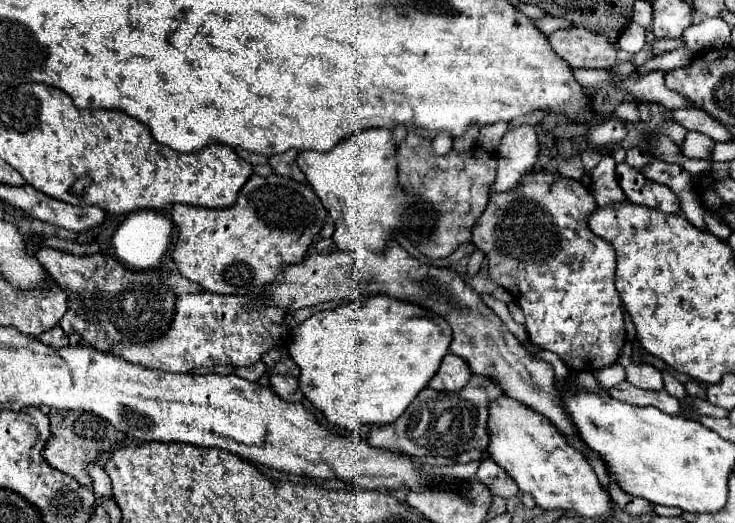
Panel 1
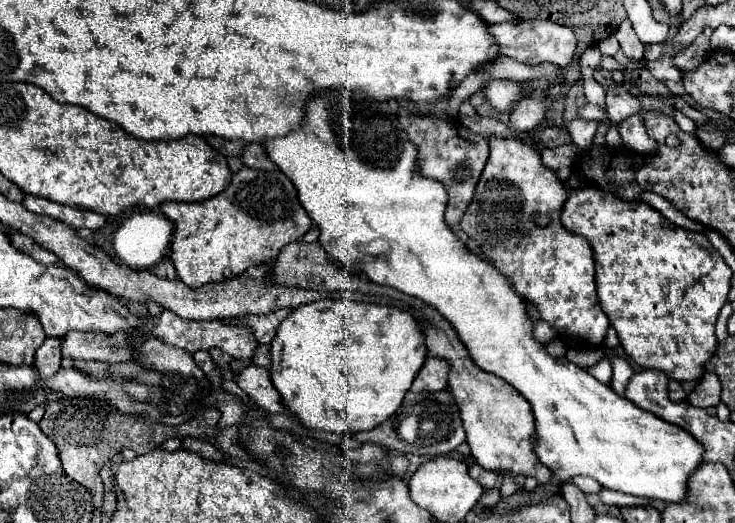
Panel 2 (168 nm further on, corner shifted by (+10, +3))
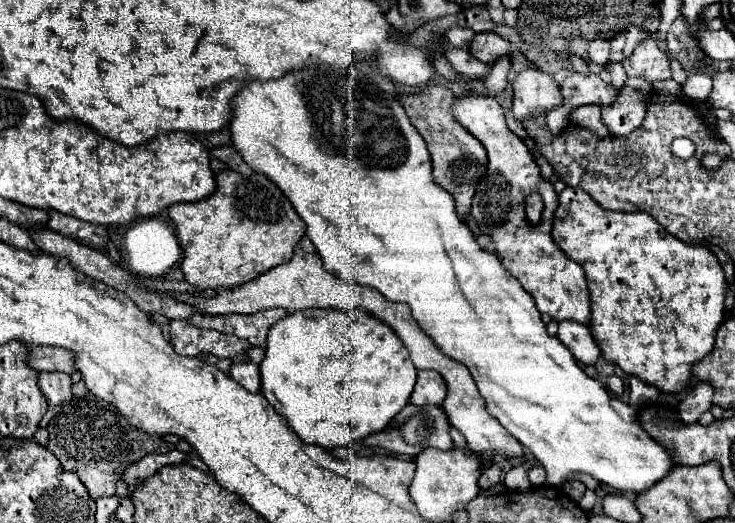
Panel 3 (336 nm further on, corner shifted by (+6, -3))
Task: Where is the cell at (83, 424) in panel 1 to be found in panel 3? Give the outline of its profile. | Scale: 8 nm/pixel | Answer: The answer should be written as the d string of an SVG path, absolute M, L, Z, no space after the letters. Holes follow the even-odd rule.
M96 396L74 398L62 404L62 410L48 424L50 440L48 450L60 460L66 470L78 474L92 500L114 496L116 478L128 466L154 452L170 452L170 444L162 436L150 436L134 428L112 404L98 400Z

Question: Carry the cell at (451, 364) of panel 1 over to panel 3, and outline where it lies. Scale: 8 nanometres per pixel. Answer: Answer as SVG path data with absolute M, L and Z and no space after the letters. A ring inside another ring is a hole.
M420 370L410 402L416 406L442 404L444 398L446 398L446 382L442 380L442 376L438 376L438 372Z

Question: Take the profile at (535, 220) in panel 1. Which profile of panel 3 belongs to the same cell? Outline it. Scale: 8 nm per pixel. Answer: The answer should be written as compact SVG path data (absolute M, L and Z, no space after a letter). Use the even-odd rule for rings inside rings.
M466 94L462 98L458 98L454 102L454 118L470 132L474 134L486 148L488 152L488 170L486 176L480 180L474 200L472 200L472 218L478 222L478 228L484 236L488 236L494 246L496 246L496 256L500 258L502 266L524 286L524 290L528 290L532 294L532 298L536 300L536 306L540 312L552 316L554 320L562 322L562 320L572 320L572 322L580 322L580 324L590 324L592 312L590 312L590 290L586 284L586 274L582 272L582 264L570 260L554 242L552 238L552 224L554 224L554 212L558 208L558 194L554 190L554 186L550 184L550 180L542 178L540 168L536 164L536 158L532 156L532 152L528 150L528 146L524 144L524 140L520 140L514 132L510 132L510 128L506 126L504 120L504 110L498 106L498 102L490 96L476 96L476 94ZM530 194L540 194L544 200L544 210L542 210L542 220L540 224L530 224L524 212L526 206L526 198Z

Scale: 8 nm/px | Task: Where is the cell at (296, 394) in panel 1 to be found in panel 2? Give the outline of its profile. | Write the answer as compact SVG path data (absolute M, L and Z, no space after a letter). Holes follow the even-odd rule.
M250 364L244 370L236 374L236 384L256 402L260 408L264 408L270 414L284 414L284 406L278 400L278 392L274 390L270 382L270 374L266 368Z

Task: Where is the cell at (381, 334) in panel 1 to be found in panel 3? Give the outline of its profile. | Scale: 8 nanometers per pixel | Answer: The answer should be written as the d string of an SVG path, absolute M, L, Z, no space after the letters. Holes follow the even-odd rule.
M310 308L276 322L268 334L260 372L264 398L306 444L322 448L346 446L380 432L406 406L416 384L416 368L410 364L410 354L388 324L366 316L366 312L338 312L334 308Z

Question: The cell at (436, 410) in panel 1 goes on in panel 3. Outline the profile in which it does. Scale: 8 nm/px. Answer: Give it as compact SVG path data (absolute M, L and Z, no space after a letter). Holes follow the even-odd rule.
M406 404L394 416L394 420L390 420L390 424L382 430L382 436L378 436L378 432L376 432L376 434L370 434L364 442L368 446L380 446L380 448L386 448L388 452L408 456L408 458L416 458L416 446L418 448L438 448L438 450L454 448L454 442L450 438L448 416L442 410L442 406L432 406L432 404L426 404L422 408L418 408L414 404Z

